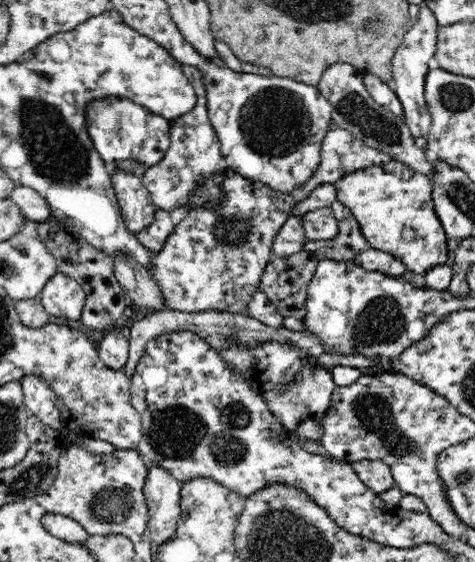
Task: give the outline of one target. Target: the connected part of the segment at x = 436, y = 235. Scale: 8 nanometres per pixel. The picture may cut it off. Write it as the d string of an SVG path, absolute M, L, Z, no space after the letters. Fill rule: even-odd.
M391 159L383 165L367 167L367 169L345 175L334 186L336 200L344 203L351 210L370 248L394 256L405 264L407 270L419 275L425 275L426 271L432 267L447 263L448 237L434 208L433 183L429 176L416 173L404 163Z

